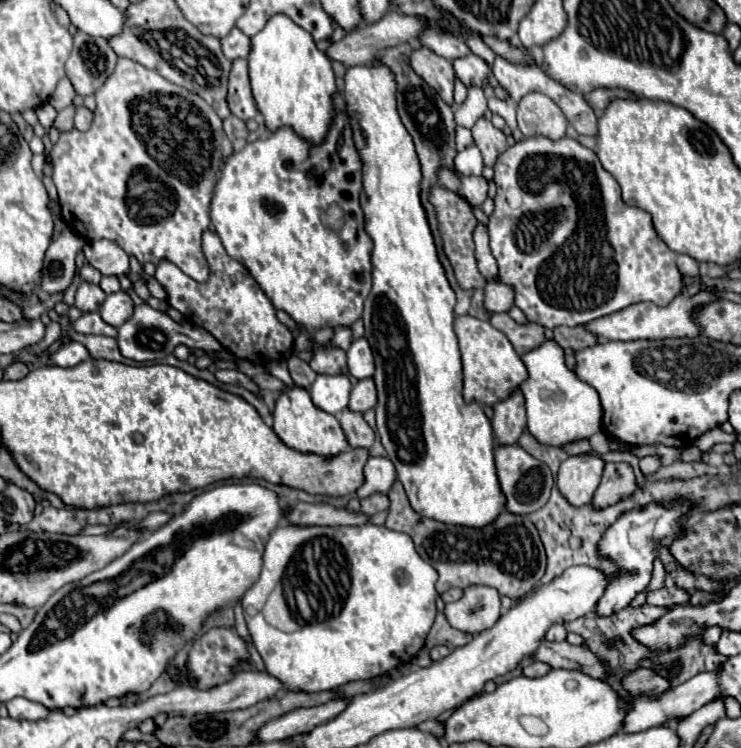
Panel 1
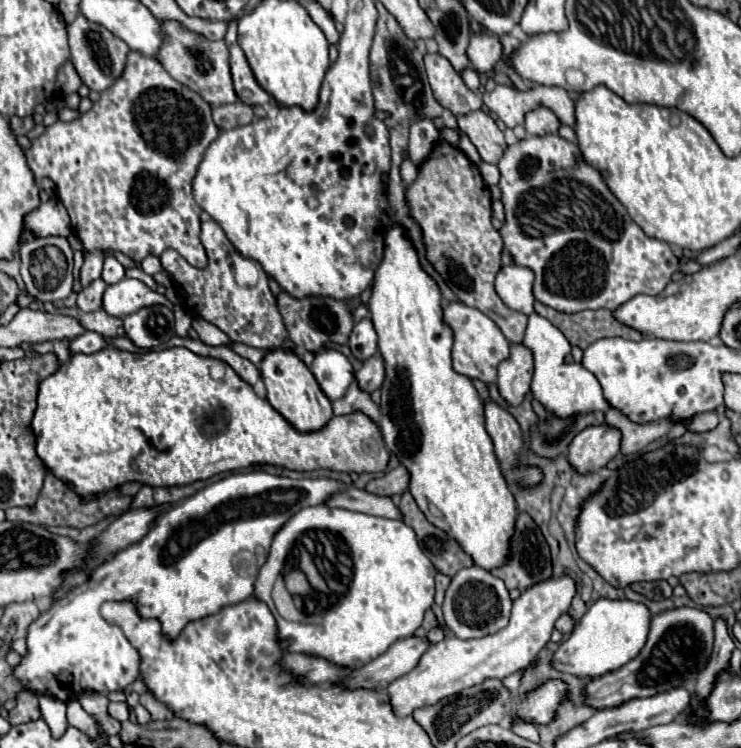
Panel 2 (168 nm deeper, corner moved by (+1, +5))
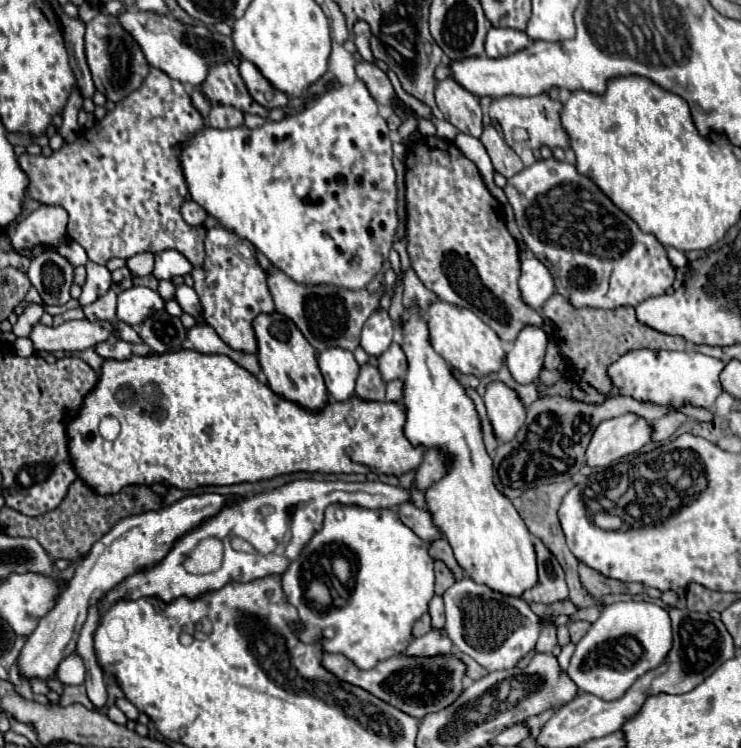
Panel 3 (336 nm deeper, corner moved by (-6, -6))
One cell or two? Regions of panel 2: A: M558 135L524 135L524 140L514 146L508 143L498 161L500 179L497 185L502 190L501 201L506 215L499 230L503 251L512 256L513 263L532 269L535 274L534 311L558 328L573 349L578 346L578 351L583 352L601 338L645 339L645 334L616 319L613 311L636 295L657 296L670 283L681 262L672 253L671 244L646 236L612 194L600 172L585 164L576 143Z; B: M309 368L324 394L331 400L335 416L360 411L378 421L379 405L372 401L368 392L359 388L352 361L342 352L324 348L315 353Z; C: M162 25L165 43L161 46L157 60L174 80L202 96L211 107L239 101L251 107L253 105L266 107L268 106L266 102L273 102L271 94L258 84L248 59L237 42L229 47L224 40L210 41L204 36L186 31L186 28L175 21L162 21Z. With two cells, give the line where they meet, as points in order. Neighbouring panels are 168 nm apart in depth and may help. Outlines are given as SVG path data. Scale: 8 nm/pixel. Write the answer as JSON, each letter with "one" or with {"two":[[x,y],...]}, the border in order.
{"A":{"two":[[535,301],[567,312],[600,307],[612,311]]},"B":{"two":[[354,378],[346,391],[338,399],[331,401]]},"C":{"two":[[229,47],[228,65],[233,90],[239,100]]}}

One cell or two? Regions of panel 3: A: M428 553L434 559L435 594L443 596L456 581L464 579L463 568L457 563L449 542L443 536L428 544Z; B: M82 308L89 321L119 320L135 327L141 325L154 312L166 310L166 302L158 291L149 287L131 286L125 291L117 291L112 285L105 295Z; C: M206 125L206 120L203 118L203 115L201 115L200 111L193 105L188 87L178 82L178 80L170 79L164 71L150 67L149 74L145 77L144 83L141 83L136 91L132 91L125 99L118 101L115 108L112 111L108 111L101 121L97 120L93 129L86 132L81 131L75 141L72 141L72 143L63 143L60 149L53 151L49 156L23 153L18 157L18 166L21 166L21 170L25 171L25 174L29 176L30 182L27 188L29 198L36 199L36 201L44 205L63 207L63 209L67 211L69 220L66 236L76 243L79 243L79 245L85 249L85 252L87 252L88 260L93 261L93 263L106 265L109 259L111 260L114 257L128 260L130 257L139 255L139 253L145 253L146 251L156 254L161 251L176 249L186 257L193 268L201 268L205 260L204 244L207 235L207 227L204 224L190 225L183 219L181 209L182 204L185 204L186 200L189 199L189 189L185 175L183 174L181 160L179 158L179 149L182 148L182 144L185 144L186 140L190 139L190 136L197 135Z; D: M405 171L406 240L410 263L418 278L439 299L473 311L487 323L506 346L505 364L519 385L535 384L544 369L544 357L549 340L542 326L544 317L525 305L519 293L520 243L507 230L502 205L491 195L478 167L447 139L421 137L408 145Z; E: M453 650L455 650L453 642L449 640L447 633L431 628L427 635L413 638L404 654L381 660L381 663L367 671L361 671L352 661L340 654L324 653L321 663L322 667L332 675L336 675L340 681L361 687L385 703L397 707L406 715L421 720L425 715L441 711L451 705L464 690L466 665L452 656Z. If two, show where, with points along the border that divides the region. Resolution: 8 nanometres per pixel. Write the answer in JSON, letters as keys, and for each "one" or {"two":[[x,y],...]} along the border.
{"A":{"two":[[434,561],[440,560],[451,571],[452,576],[456,580]]},"B":{"two":[[118,291],[115,298],[115,314],[117,319]]},"C":"one","D":{"two":[[541,327],[527,324],[506,346]]},"E":{"two":[[403,654],[416,656],[451,654]]}}

